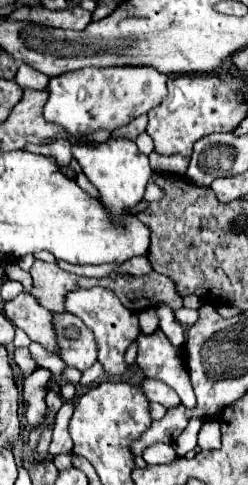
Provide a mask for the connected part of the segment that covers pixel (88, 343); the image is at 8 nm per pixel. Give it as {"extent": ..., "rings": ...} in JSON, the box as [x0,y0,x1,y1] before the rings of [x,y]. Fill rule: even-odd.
{"extent":[52,313,96,371],"rings":[[[52,313],[56,325],[56,345],[60,345],[60,359],[68,367],[86,371],[96,361],[96,341],[82,319],[70,313]]]}

